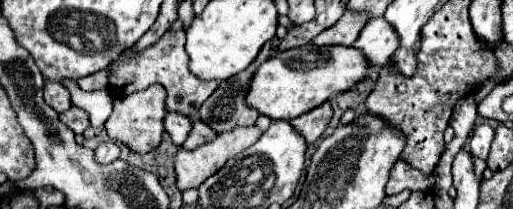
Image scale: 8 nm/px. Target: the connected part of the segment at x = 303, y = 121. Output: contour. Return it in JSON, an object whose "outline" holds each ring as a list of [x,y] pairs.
{"outline":[[[325,102],[323,106],[317,106],[315,110],[291,120],[291,126],[305,138],[307,144],[313,144],[325,132],[331,114],[333,114],[331,104]]]}

